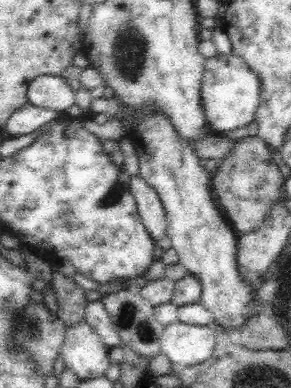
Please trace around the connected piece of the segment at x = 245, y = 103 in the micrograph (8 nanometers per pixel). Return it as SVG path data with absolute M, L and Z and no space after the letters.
M216 54L206 59L202 74L202 107L213 134L225 134L228 130L242 128L256 118L260 104L260 77L238 55Z

